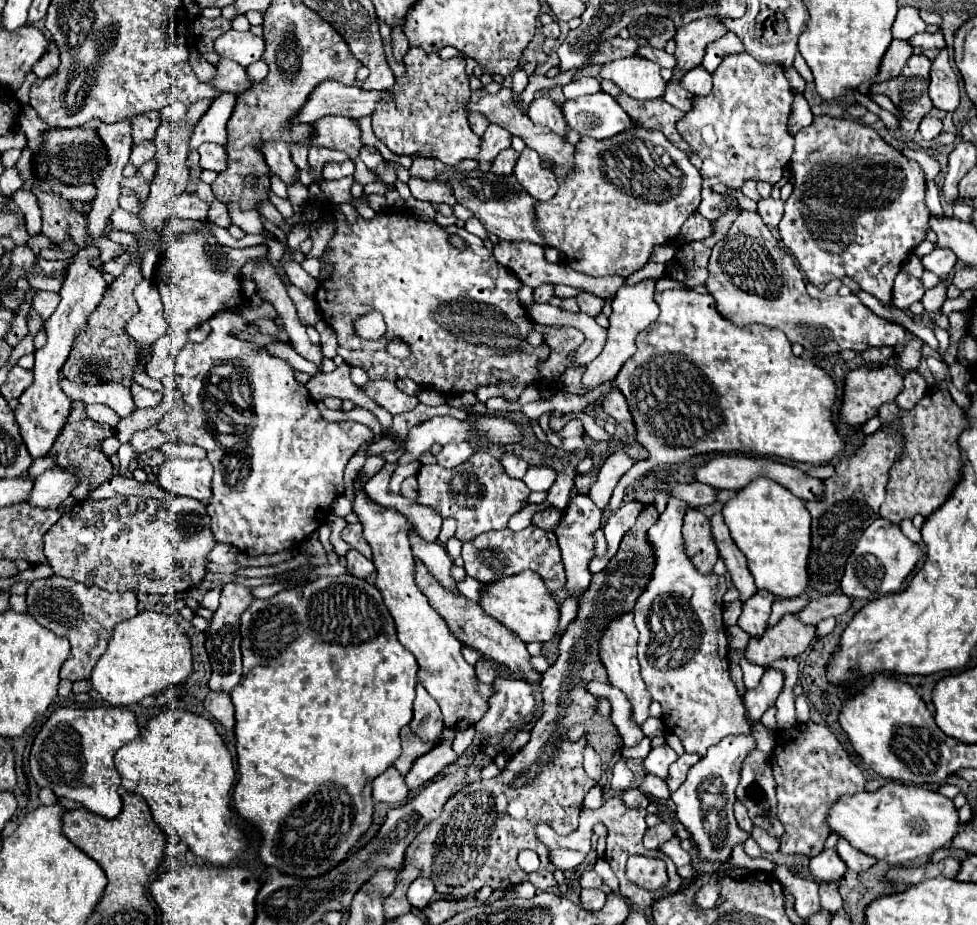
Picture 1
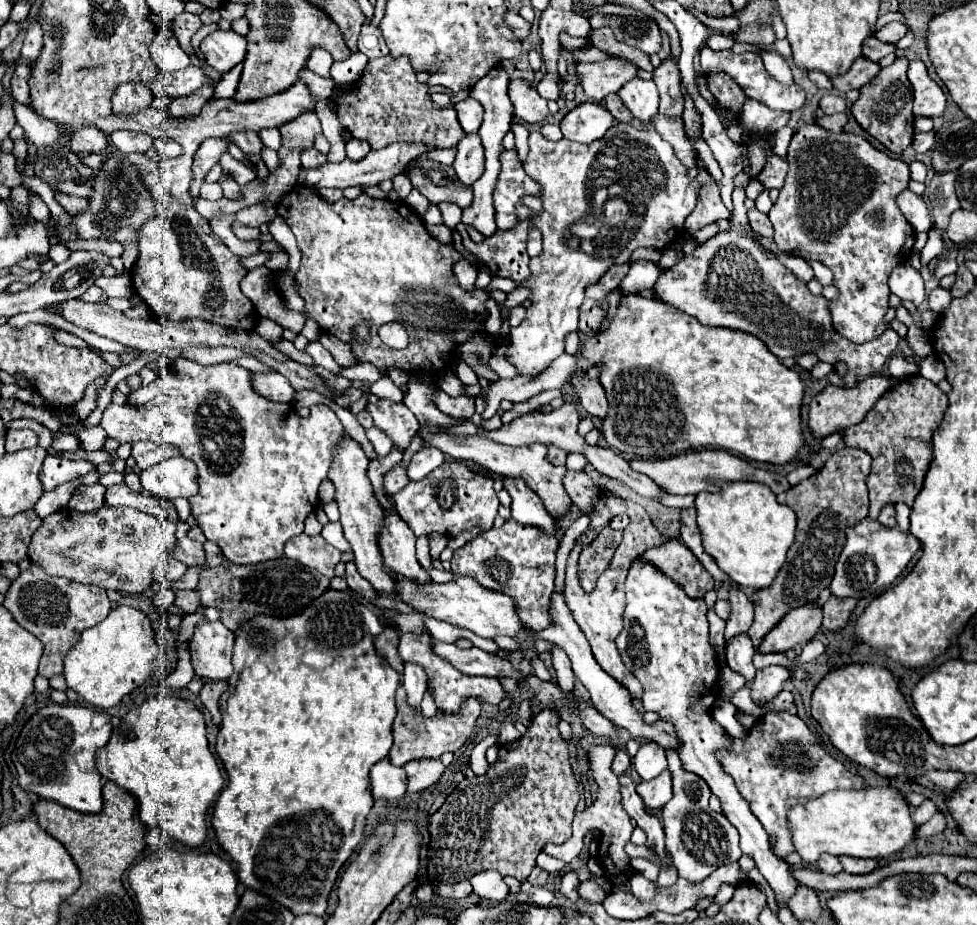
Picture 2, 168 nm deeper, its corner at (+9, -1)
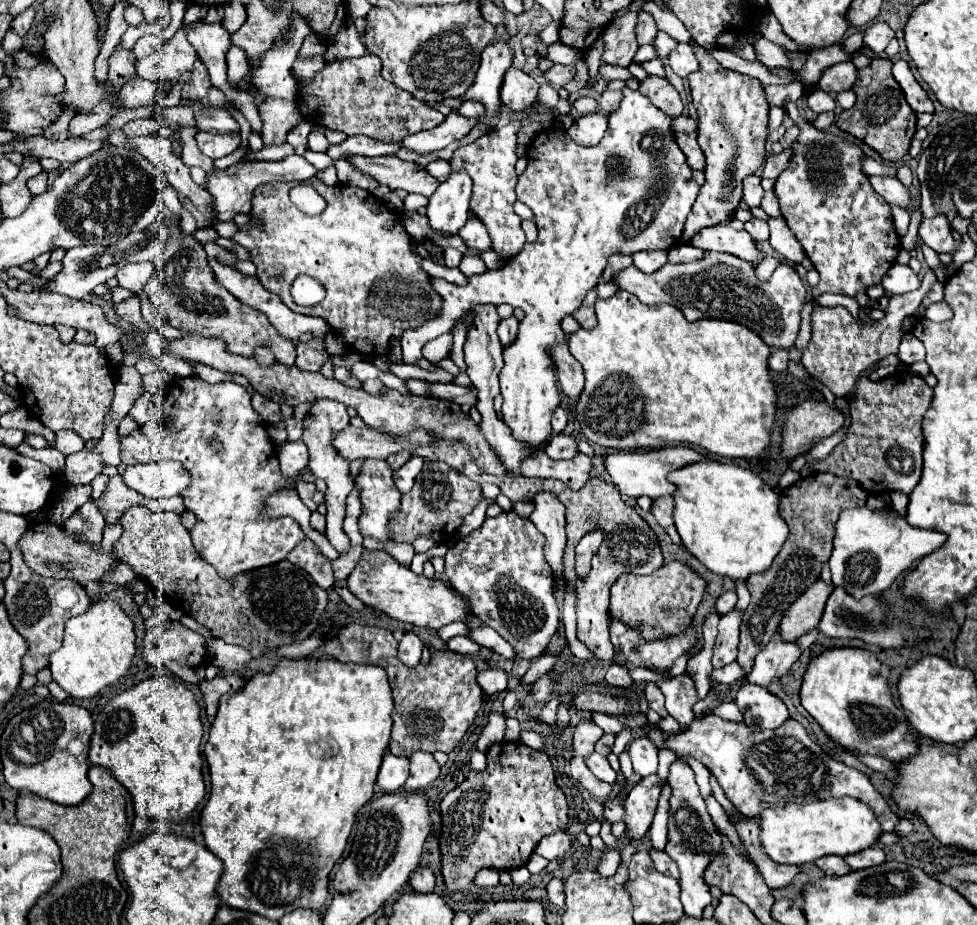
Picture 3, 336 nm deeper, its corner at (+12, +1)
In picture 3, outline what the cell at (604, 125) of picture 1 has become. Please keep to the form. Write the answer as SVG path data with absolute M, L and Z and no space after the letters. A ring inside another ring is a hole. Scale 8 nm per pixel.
M590 113L582 115L574 121L574 125L568 129L568 135L582 147L598 145L602 135L606 133L606 115L604 113Z

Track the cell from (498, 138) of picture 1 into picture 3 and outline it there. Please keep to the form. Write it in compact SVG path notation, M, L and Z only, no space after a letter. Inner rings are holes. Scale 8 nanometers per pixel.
M450 173L450 177L440 183L428 203L428 225L440 235L458 235L468 221L472 179L464 173Z

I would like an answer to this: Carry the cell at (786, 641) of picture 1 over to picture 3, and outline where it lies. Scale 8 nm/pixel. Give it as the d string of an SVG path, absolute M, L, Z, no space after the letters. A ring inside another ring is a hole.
M820 579L790 605L788 613L784 613L784 621L780 623L780 635L784 641L796 641L810 629L818 627L832 587L834 585L828 585Z

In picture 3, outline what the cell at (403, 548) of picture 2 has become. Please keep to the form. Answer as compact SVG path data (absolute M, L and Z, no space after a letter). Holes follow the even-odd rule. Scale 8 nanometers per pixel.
M364 459L358 485L362 497L362 535L388 541L390 515L400 507L400 493L394 487L390 465L380 459Z

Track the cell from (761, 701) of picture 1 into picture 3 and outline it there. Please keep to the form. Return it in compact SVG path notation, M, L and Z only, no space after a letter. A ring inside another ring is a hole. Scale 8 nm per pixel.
M776 633L772 641L768 641L768 645L764 645L764 649L756 655L754 669L746 679L766 687L772 679L786 675L788 669L798 661L800 653L802 651L796 641L782 641L782 637Z

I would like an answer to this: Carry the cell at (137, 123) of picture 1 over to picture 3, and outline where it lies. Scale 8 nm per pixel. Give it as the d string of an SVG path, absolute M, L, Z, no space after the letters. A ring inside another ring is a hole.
M116 45L114 53L108 59L110 63L110 71L108 71L108 81L114 87L122 87L126 81L130 81L134 77L134 63L136 63L136 55L132 53L132 49L122 49L120 45Z

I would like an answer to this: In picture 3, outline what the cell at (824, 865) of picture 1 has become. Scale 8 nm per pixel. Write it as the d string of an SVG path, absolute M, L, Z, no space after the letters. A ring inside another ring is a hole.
M820 857L816 861L816 865L824 873L830 873L830 875L846 875L846 873L850 873L848 863L844 861L844 857Z

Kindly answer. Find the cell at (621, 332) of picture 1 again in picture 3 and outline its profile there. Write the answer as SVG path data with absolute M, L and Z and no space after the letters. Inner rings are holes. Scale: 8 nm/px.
M638 251L632 255L632 259L640 271L652 273L654 269L660 269L662 265L668 263L668 253L666 251Z

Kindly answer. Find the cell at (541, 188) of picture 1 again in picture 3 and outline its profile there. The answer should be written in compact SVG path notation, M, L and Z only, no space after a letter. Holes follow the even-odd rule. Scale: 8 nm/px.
M526 123L504 125L492 131L490 135L476 139L474 143L466 147L458 147L450 159L452 171L464 169L472 177L474 187L472 187L472 199L470 199L470 213L486 225L488 235L492 237L492 249L502 257L518 255L526 243L524 231L520 227L520 217L514 213L514 201L516 201L514 187L518 181L518 175L514 171L514 163L518 159L516 157L516 133L522 125Z

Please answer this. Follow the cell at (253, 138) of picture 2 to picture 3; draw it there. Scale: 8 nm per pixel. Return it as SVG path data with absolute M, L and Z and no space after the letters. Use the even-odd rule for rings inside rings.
M180 99L182 107L196 107L196 129L210 133L238 133L238 123L224 109L206 109L196 99Z

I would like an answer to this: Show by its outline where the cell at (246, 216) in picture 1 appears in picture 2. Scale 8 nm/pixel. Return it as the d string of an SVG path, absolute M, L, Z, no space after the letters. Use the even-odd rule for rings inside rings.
M203 183L203 187L201 187L201 197L203 197L203 199L209 199L209 201L221 199L221 197L223 197L221 185L219 185L219 183Z

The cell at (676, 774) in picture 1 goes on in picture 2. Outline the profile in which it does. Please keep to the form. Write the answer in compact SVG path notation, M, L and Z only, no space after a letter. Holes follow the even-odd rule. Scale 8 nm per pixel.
M665 769L655 779L639 783L637 793L645 801L645 807L649 807L649 809L663 807L671 799L671 771Z

